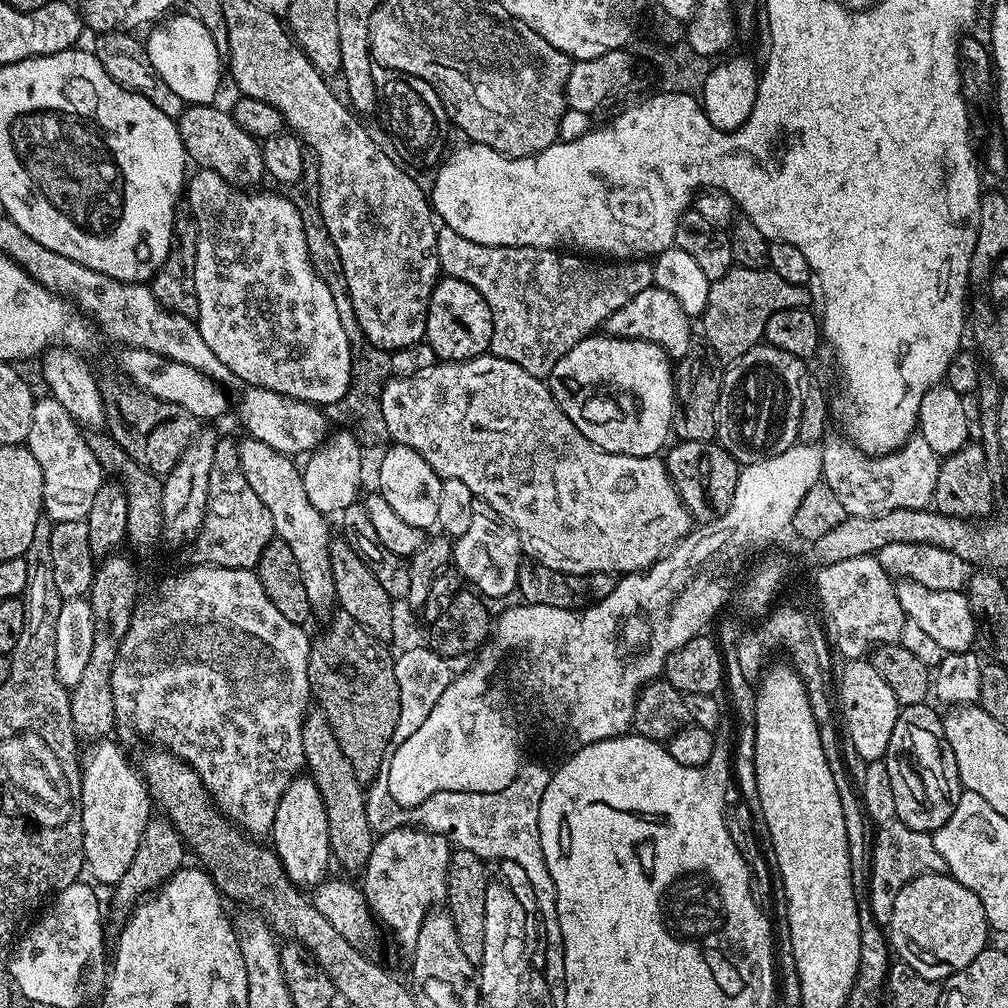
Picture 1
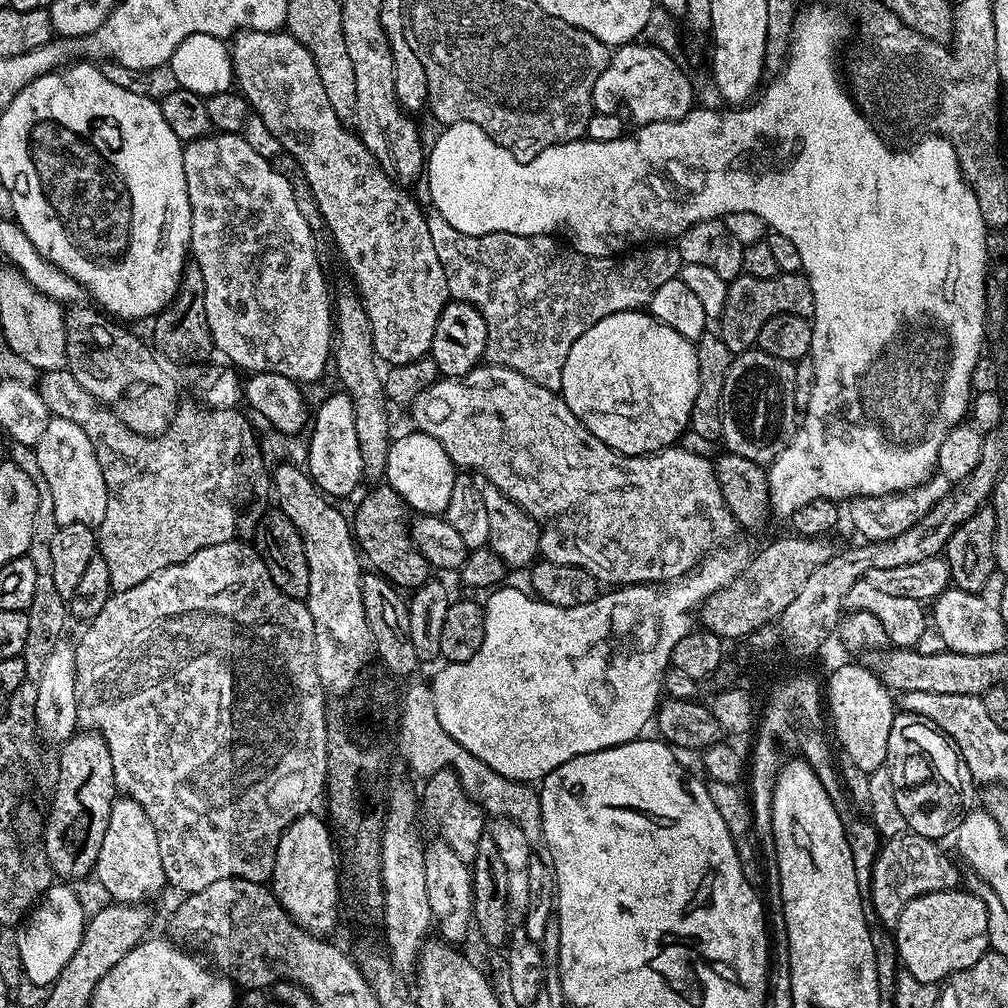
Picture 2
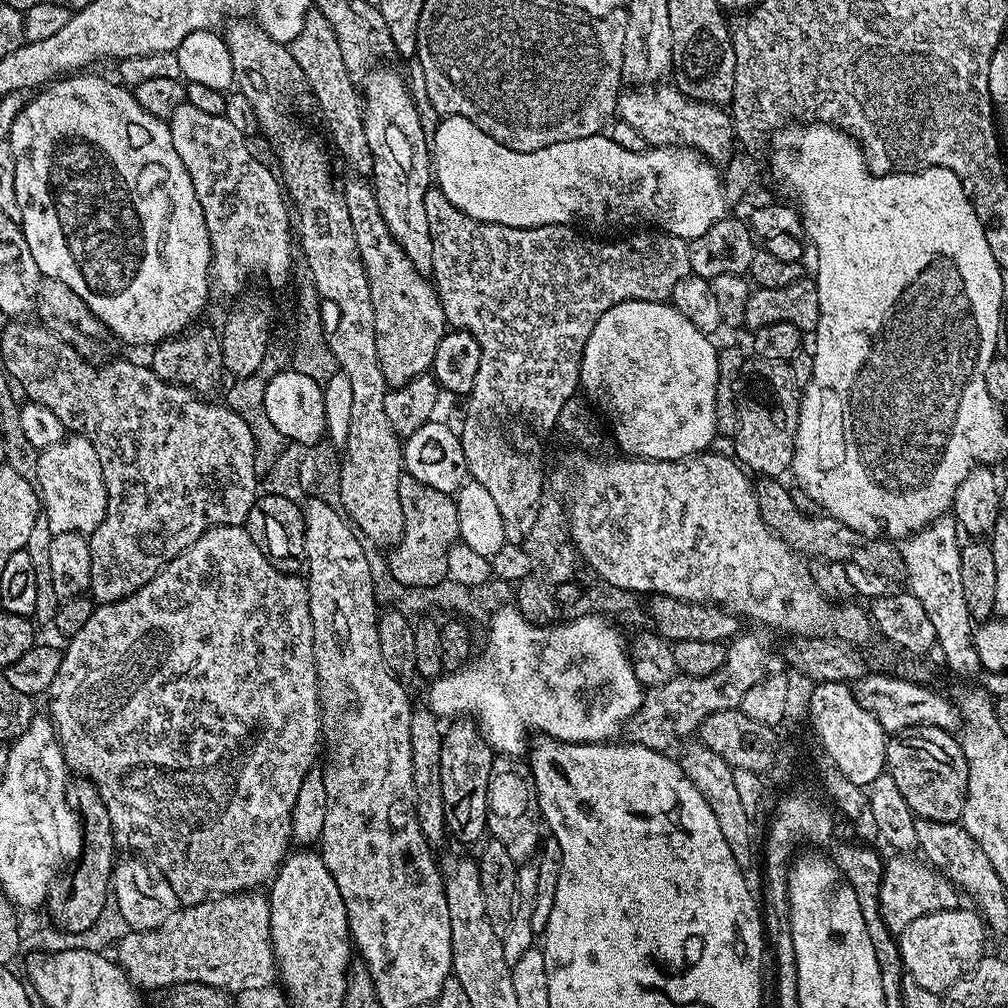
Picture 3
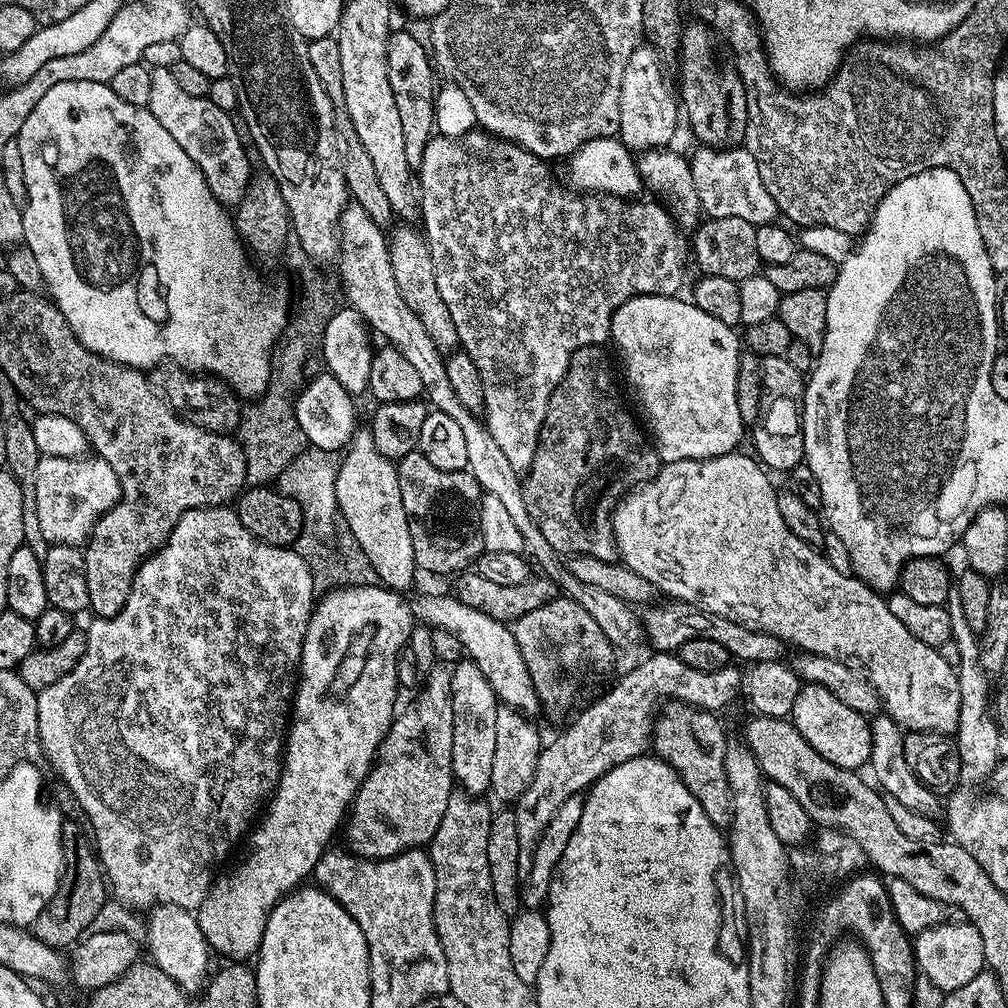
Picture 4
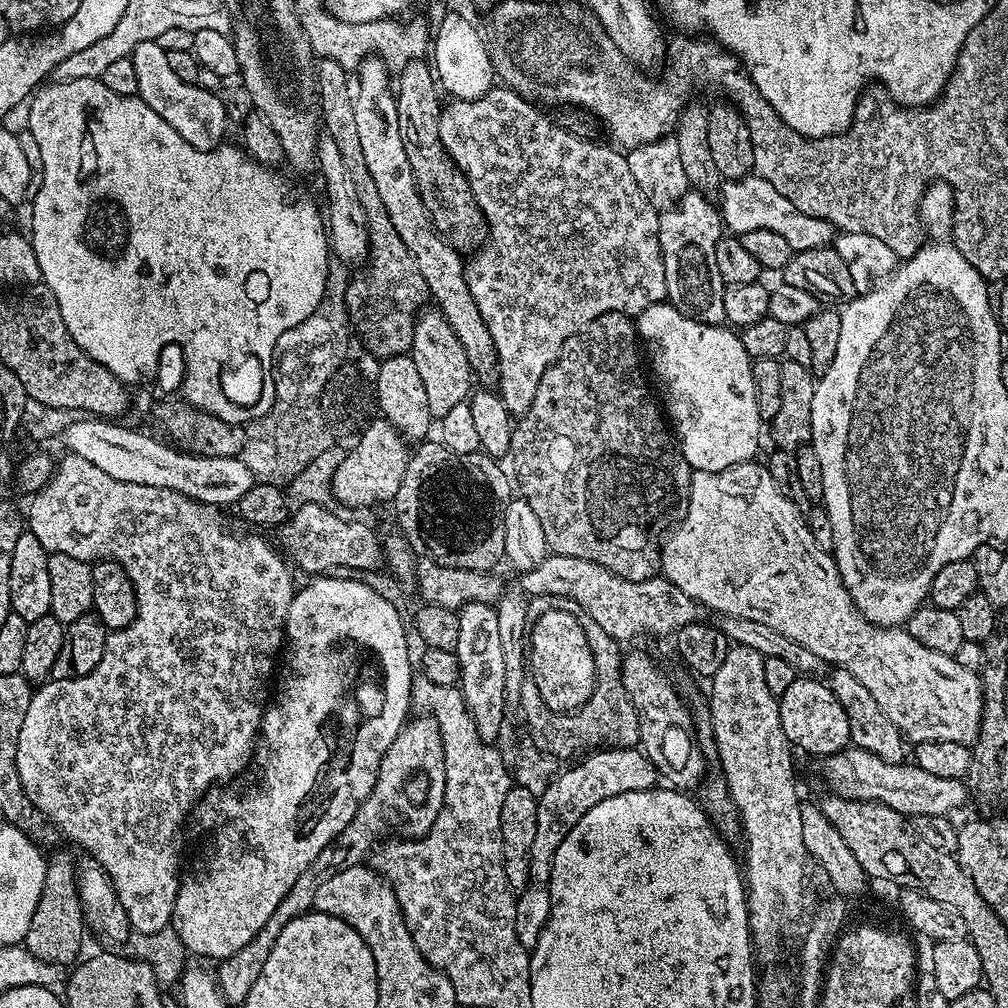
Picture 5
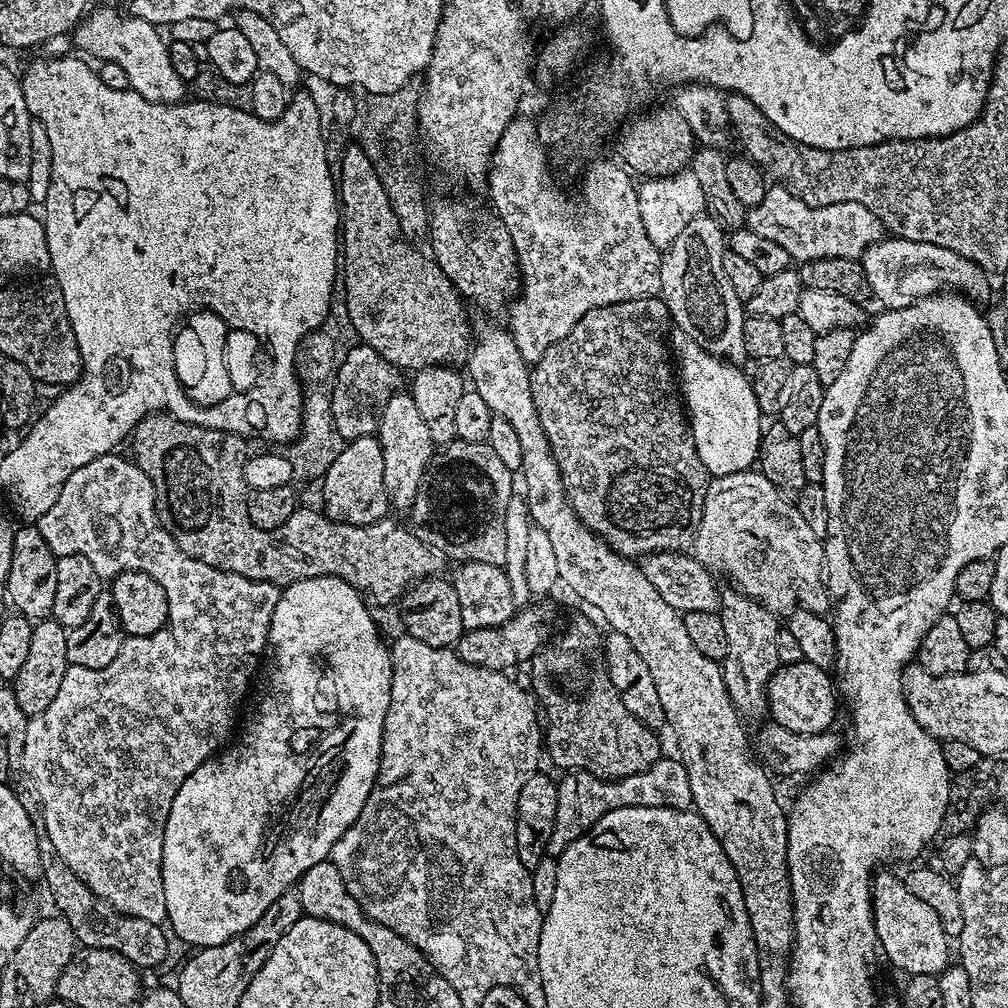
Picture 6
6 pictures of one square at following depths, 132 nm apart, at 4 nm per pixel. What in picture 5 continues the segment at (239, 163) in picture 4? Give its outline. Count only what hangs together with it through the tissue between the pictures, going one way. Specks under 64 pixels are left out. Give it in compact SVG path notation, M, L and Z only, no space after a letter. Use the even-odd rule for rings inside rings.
M156 40L138 42L131 57L138 74L139 97L146 102L146 106L150 106L150 110L154 110L164 121L170 122L170 126L174 126L174 130L190 142L190 146L203 152L219 148L225 139L224 127L228 128L230 124L219 95L177 78L170 67L168 51L161 48Z

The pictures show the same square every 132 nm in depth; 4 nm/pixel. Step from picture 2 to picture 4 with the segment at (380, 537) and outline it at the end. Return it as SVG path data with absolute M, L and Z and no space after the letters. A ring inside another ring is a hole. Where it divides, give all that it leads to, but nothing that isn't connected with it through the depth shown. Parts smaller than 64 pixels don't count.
M420 451L406 454L396 464L402 490L402 506L406 506L410 538L414 542L414 558L421 573L463 573L475 565L484 543L480 537L480 484L471 472L438 470Z

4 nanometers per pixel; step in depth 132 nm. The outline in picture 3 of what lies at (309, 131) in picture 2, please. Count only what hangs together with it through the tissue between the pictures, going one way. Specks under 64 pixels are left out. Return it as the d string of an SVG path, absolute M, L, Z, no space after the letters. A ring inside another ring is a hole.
M352 178L348 185L343 185L342 195L350 214L350 226L354 226L358 254L370 282L378 366L382 366L382 378L389 388L406 386L410 378L418 378L431 369L438 342L442 342L444 337L446 321L440 295L433 281L413 266L390 234L378 210L376 193L371 183L364 178Z

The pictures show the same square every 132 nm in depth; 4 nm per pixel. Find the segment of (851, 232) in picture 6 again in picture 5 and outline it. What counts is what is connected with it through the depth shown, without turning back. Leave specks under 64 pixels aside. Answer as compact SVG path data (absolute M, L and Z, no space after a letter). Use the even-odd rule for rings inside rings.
M758 175L744 176L741 180L729 180L718 193L718 207L722 224L729 233L739 234L750 230L775 230L790 242L793 252L826 248L833 243L834 227L830 222L810 218L810 214L802 214L790 198L782 198L770 182Z

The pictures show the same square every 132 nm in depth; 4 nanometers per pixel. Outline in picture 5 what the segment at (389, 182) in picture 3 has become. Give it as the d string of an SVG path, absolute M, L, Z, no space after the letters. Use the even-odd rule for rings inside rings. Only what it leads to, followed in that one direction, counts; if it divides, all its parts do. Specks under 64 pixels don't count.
M439 310L428 311L421 311L416 318L410 355L414 366L418 366L418 374L426 390L426 402L430 402L430 414L439 418L445 416L453 406L469 399L474 388L474 373L466 358L466 350L462 350L462 342L458 342L458 334L454 334L450 322Z

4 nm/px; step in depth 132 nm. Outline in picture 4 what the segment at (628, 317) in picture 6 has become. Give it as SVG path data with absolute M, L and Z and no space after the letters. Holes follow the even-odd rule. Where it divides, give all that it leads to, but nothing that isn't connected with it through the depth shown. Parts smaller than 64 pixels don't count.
M581 346L572 355L572 364L554 390L552 402L548 405L534 462L526 473L528 481L525 479L522 485L529 514L554 550L561 554L615 561L618 553L612 539L613 511L633 488L658 475L662 461L645 429L638 420L636 425L627 406L616 397L616 380L612 377L612 368L608 365L608 356L604 350L600 346Z

